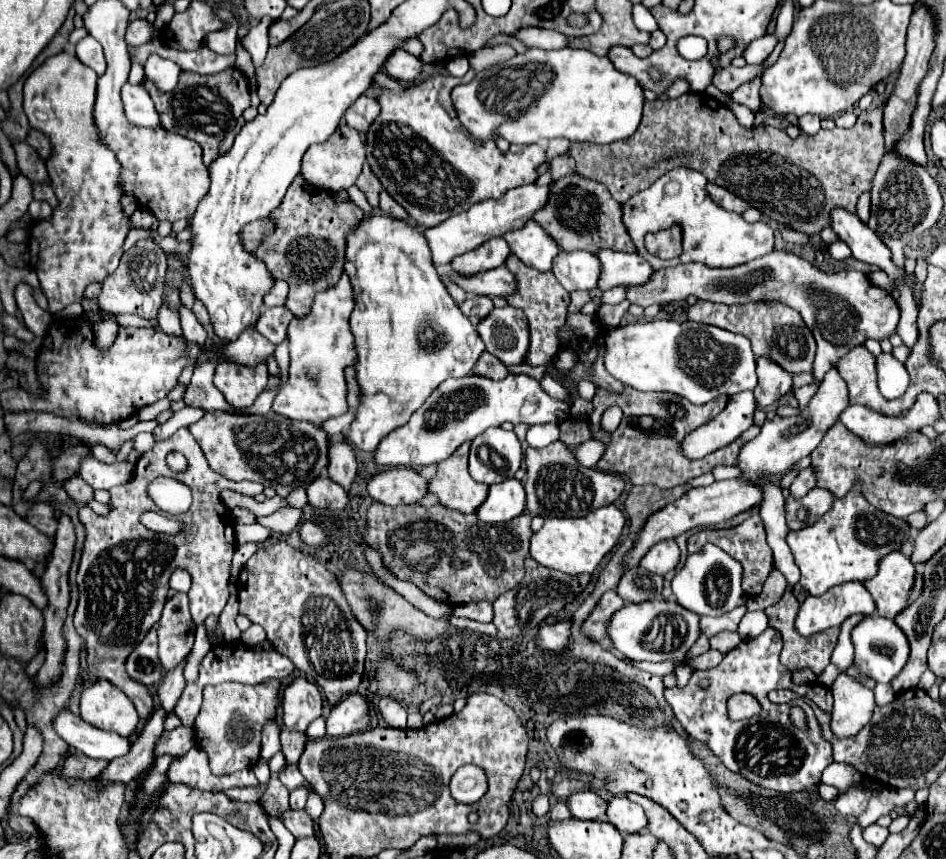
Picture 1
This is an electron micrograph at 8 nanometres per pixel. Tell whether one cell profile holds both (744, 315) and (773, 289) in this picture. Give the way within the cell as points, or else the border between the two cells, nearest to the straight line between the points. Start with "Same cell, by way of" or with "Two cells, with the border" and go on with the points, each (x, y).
Two cells, with the border (697, 299), (728, 305), (747, 305), (751, 302), (776, 301), (776, 303), (786, 304), (798, 310), (807, 328), (810, 330)

